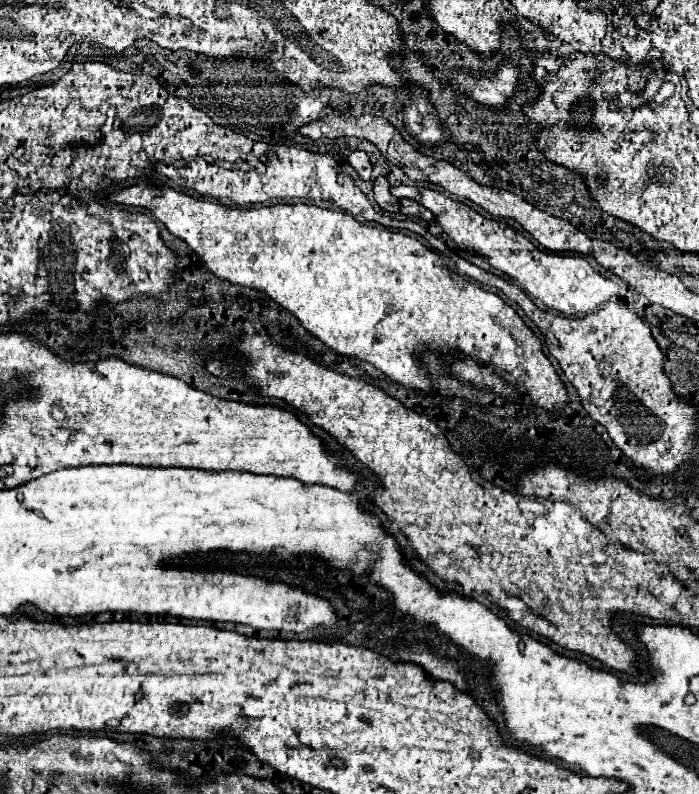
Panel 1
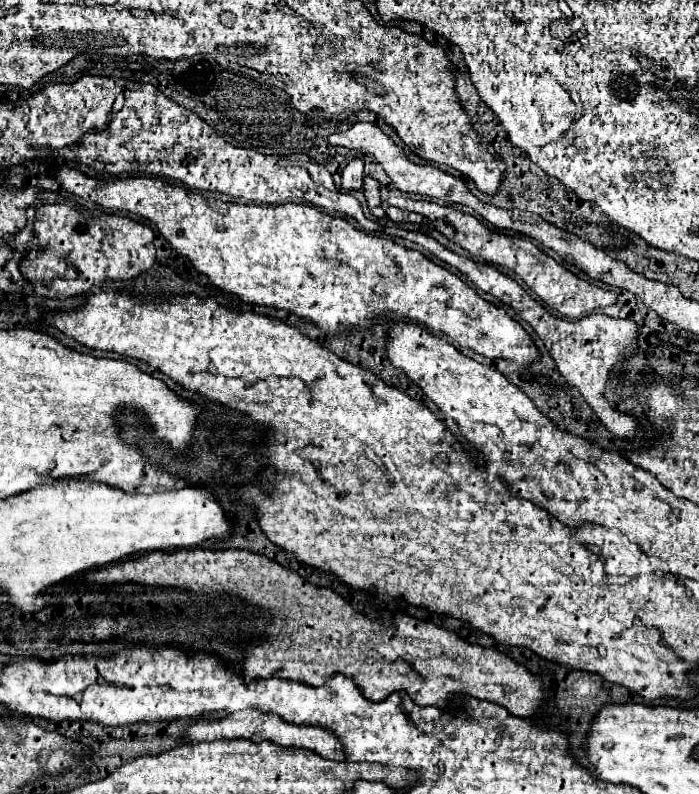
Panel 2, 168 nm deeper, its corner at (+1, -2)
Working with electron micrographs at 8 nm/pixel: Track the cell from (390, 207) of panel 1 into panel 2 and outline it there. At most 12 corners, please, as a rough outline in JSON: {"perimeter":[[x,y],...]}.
{"perimeter":[[365,177],[365,197],[375,217],[385,217],[379,181]]}

